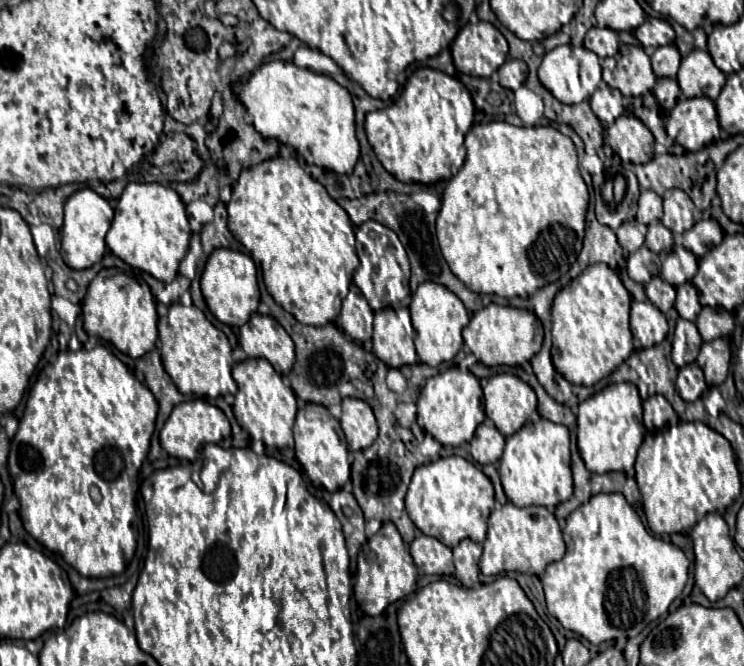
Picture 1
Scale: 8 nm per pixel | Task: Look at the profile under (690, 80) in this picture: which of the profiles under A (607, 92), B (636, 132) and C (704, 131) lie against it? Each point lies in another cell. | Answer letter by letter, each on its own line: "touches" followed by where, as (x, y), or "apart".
A: apart
B: apart
C: touches (698, 96)

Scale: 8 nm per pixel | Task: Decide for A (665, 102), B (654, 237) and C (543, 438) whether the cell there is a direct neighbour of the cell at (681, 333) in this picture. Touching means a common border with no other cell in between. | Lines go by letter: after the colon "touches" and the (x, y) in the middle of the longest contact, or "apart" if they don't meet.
A: apart
B: apart
C: apart

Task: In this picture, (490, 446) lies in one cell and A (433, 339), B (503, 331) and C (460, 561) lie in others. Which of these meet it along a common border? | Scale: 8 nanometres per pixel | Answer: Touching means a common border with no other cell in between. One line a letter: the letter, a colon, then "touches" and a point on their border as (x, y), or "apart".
A: apart
B: apart
C: apart

